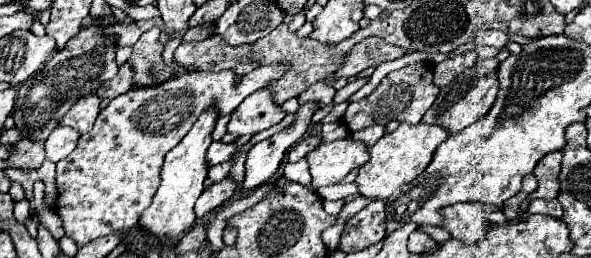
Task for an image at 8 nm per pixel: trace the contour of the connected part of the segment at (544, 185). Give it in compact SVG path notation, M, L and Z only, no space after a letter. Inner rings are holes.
M550 152L536 164L534 176L538 178L538 188L528 196L528 202L536 200L536 198L544 198L544 200L556 198L556 194L560 190L560 186L558 186L560 160L562 160L560 152Z

